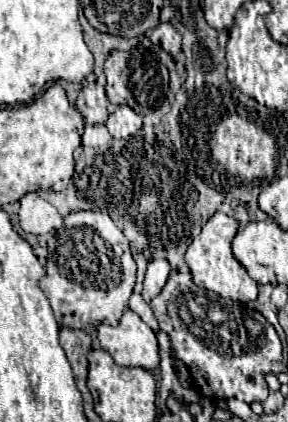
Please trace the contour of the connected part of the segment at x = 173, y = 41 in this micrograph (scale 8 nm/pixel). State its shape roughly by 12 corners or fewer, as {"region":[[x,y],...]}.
{"region":[[159,23],[149,39],[171,55],[181,49],[182,36],[171,23]]}

